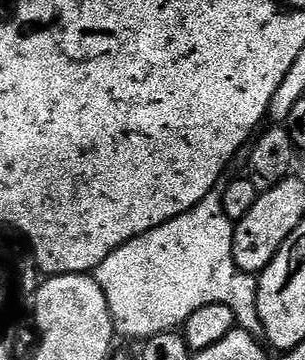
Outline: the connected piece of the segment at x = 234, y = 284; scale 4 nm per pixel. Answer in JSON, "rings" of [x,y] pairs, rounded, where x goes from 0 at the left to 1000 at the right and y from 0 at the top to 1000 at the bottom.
{"rings":[[[698,525],[643,572],[620,578],[620,589],[593,589],[593,600],[567,600],[567,611],[426,661],[397,678],[397,689],[344,711],[338,731],[305,753],[305,767],[318,789],[331,789],[331,811],[344,811],[344,844],[357,844],[357,878],[380,931],[393,942],[479,944],[518,928],[557,928],[584,919],[646,856],[672,856],[672,844],[738,844],[764,856],[780,914],[859,931],[862,903],[843,867],[849,775],[777,744],[777,722],[764,722],[767,653],[770,619],[738,600],[731,542],[715,525]]]}

